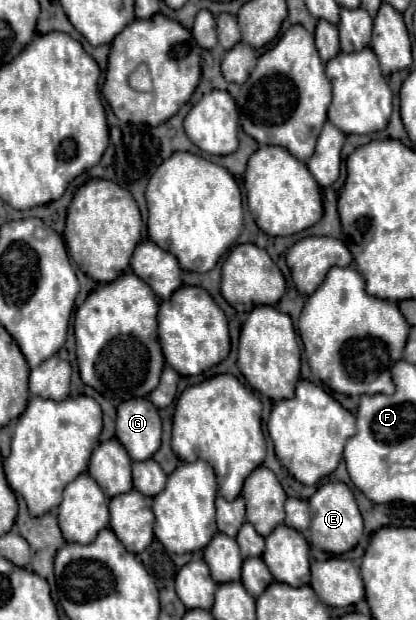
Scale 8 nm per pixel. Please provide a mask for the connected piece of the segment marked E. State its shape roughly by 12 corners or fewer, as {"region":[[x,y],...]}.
{"region":[[327,482],[309,498],[311,544],[343,554],[363,536],[355,496]]}

